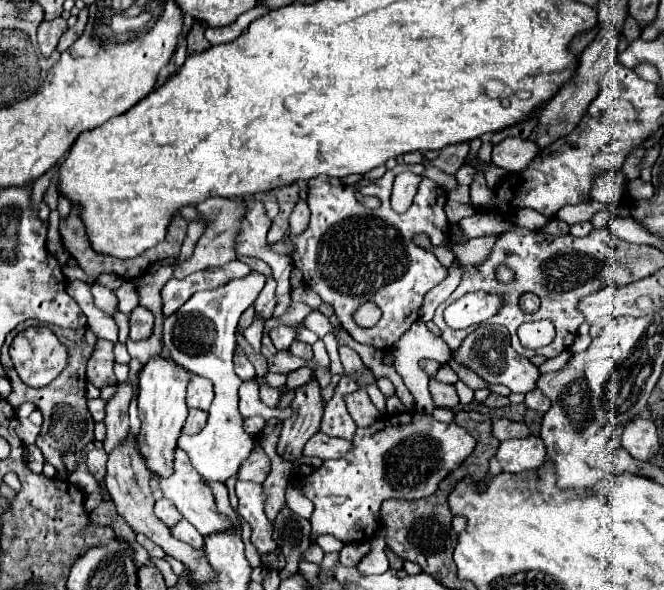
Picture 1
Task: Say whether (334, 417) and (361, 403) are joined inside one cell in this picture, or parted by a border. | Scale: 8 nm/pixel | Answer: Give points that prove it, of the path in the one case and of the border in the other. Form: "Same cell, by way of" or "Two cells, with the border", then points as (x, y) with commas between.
Two cells, with the border (358, 427), (347, 410), (345, 396), (353, 394), (353, 392), (360, 389)

